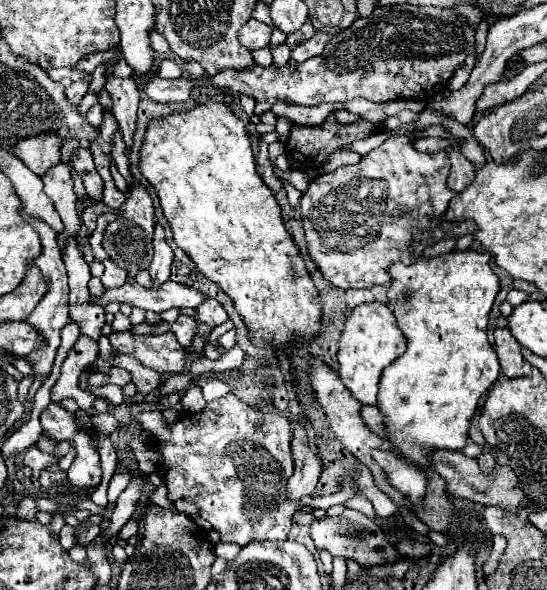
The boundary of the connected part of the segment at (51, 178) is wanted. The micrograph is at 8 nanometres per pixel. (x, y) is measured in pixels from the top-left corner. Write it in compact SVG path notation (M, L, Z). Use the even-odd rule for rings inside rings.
M59 161L47 175L41 175L41 181L45 185L47 197L55 203L63 223L65 223L65 235L79 233L79 217L77 217L77 197L73 193L73 181L71 181L71 169Z

